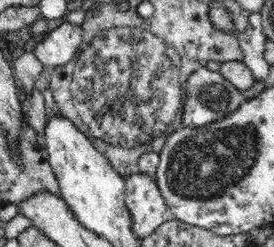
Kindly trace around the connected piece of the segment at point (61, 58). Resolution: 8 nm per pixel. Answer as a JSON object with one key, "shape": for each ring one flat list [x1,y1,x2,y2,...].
{"shape":[[64,21,36,44,33,53,43,66,58,67,73,61,81,47,81,38,81,25]]}

